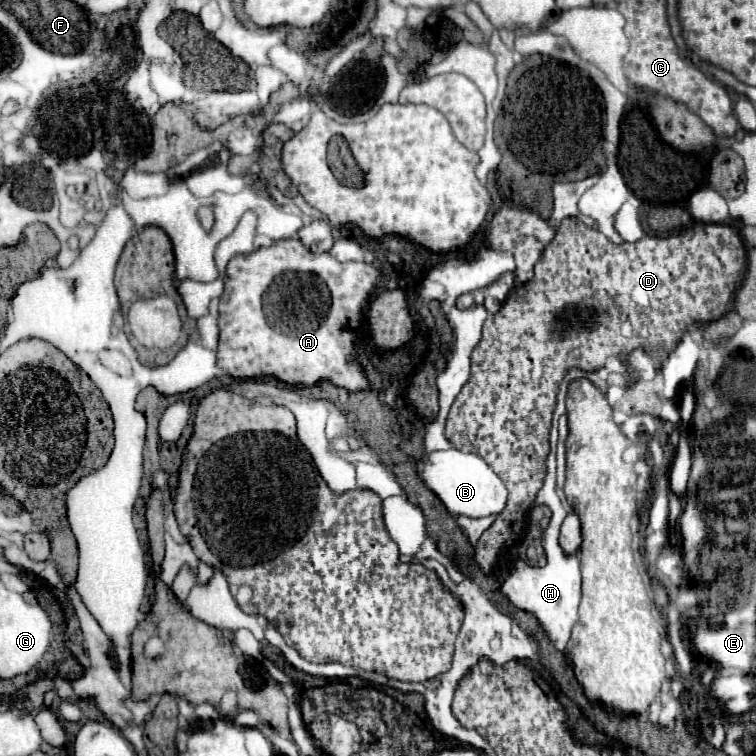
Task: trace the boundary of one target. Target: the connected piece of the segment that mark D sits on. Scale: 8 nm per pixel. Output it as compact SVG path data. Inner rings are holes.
M568 217L564 219L558 229L556 229L556 237L552 239L552 243L544 249L542 253L542 259L536 263L536 269L534 269L534 279L528 281L526 285L520 285L516 287L510 295L508 295L508 301L504 303L504 307L494 313L494 315L488 315L486 323L484 323L484 329L482 329L482 341L476 345L474 353L472 353L472 377L470 381L462 387L462 391L458 393L452 409L450 409L450 415L448 415L448 423L446 423L446 439L460 451L464 453L476 453L480 455L496 473L498 477L504 481L504 485L508 487L508 503L506 503L506 509L496 517L496 521L492 523L492 527L488 531L482 533L482 545L498 545L498 555L500 551L506 547L506 545L512 545L514 541L522 539L526 535L526 529L528 529L528 513L530 513L530 507L534 505L534 499L536 499L536 493L538 489L542 487L542 481L546 477L546 457L550 453L550 443L548 443L548 435L550 435L550 425L552 425L552 411L556 407L556 395L558 395L558 387L560 387L560 381L562 377L568 373L568 369L576 367L576 369L582 369L582 371L598 371L604 367L606 359L608 357L618 357L620 361L626 361L628 353L634 351L634 349L644 349L652 359L656 359L658 363L662 363L672 351L674 347L678 345L680 337L686 333L686 329L696 323L696 321L714 321L714 319L720 319L728 309L730 309L730 299L736 291L736 285L740 283L742 275L744 275L744 269L746 269L746 249L744 249L744 243L740 239L740 235L730 227L730 225L722 225L722 223L696 223L692 225L690 229L686 229L686 233L680 233L680 235L672 235L672 237L650 237L646 235L644 239L636 241L636 243L622 243L622 245L614 245L610 243L598 229L594 227L586 227L578 217ZM566 309L594 309L596 311L596 317L590 319L590 321L582 321L580 319L572 319L574 323L570 323L574 329L558 335L554 333L552 325L554 325L554 317L560 315L562 311ZM624 323L630 323L632 325L632 333L628 335L622 325ZM512 523L520 523L520 531L516 531L512 527Z

